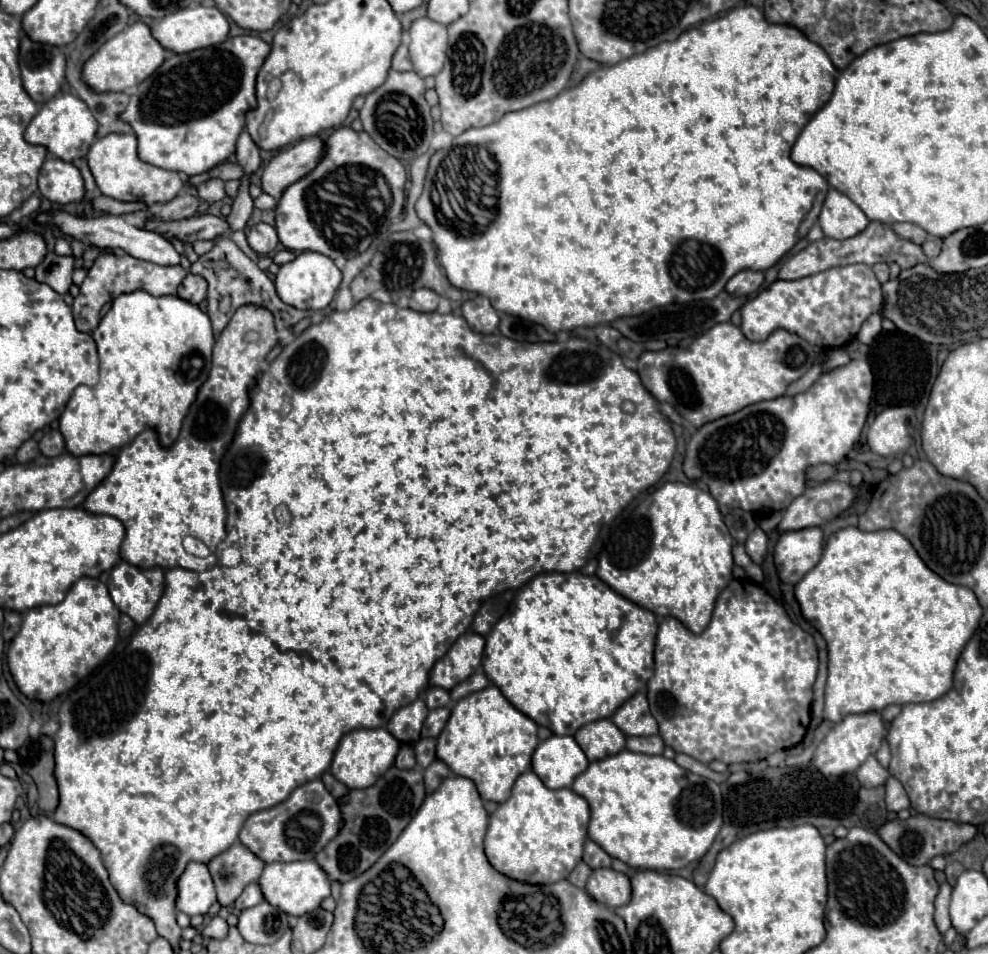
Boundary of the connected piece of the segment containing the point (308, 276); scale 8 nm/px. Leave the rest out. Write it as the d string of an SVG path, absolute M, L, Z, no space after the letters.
M305 251L297 255L295 261L281 265L275 277L275 285L281 301L285 301L287 305L293 305L295 309L317 311L317 309L325 309L331 303L337 287L341 285L341 271L329 257L315 251Z

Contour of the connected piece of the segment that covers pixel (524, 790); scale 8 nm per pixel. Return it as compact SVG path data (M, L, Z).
M527 771L515 781L511 797L489 815L485 855L499 873L517 881L545 885L567 879L581 861L589 813L589 803L573 789L547 789L533 771Z

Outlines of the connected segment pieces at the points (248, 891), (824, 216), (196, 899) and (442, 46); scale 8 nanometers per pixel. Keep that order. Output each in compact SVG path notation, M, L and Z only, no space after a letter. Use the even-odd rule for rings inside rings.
M251 883L251 885L245 887L245 891L241 893L241 897L235 901L235 909L243 911L243 909L259 905L261 901L263 901L263 891L261 891L259 883Z
M831 189L823 203L819 225L825 237L849 239L861 233L869 225L869 219L847 195L839 193L837 189Z
M189 863L181 881L177 881L177 889L177 909L187 915L207 915L209 907L217 901L211 873L203 863Z
M429 17L417 19L409 29L409 55L419 77L437 75L447 59L447 27Z

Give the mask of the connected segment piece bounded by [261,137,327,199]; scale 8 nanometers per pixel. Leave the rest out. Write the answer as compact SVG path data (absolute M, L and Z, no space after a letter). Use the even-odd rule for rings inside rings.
M307 137L279 151L263 169L261 187L275 199L281 199L283 191L311 173L317 163L325 157L325 141L319 137Z

